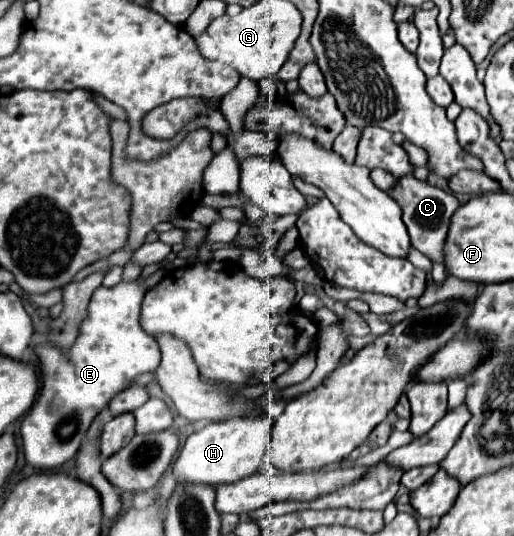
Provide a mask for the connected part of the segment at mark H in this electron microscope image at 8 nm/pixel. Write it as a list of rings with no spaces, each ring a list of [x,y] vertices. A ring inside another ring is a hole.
[[[263,415],[263,417],[239,417],[231,421],[219,421],[219,423],[209,423],[201,431],[193,433],[177,461],[173,463],[173,479],[175,483],[191,483],[191,485],[209,485],[217,487],[223,483],[235,483],[243,477],[249,477],[257,473],[261,467],[261,459],[265,455],[267,443],[271,439],[271,427],[273,427],[273,417]]]

